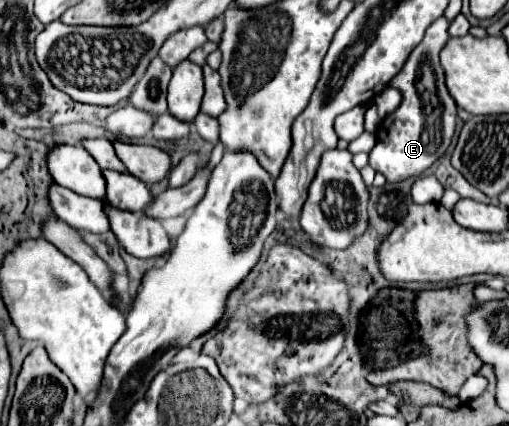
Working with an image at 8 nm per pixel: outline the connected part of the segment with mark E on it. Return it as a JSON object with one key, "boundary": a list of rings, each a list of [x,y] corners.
{"boundary":[[[439,17],[425,31],[423,41],[411,51],[407,63],[391,81],[403,93],[403,101],[395,113],[383,119],[377,129],[377,143],[369,153],[369,165],[383,173],[389,183],[399,183],[409,177],[421,177],[451,145],[457,119],[457,103],[451,99],[445,85],[445,71],[439,63],[439,51],[445,47],[447,19]]]}

